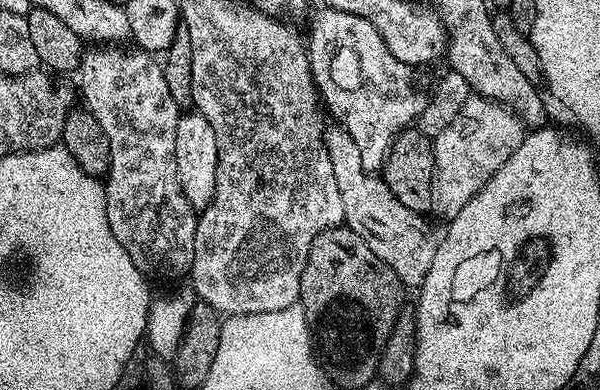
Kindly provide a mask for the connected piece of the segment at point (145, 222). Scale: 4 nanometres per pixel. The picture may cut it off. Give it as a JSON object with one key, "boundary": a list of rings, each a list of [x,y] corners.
{"boundary":[[[100,44],[95,48],[85,49],[84,59],[80,61],[80,69],[78,71],[80,88],[84,92],[83,105],[94,116],[94,120],[98,120],[98,124],[102,124],[102,132],[106,132],[106,140],[110,140],[110,164],[108,165],[106,185],[104,186],[104,211],[106,212],[106,220],[110,224],[110,228],[114,232],[118,244],[122,244],[122,248],[126,248],[130,260],[134,260],[136,267],[149,279],[180,278],[183,274],[185,277],[191,271],[192,261],[194,260],[194,236],[196,235],[198,214],[197,211],[193,210],[192,205],[189,204],[186,196],[182,192],[182,184],[178,180],[178,168],[174,160],[174,140],[178,136],[178,120],[180,119],[182,110],[181,107],[174,104],[174,96],[170,96],[170,87],[166,85],[163,65],[157,59],[155,62],[152,59],[155,57],[151,53],[139,48],[131,48],[132,50],[122,49],[126,48],[117,48],[112,44]]]}

